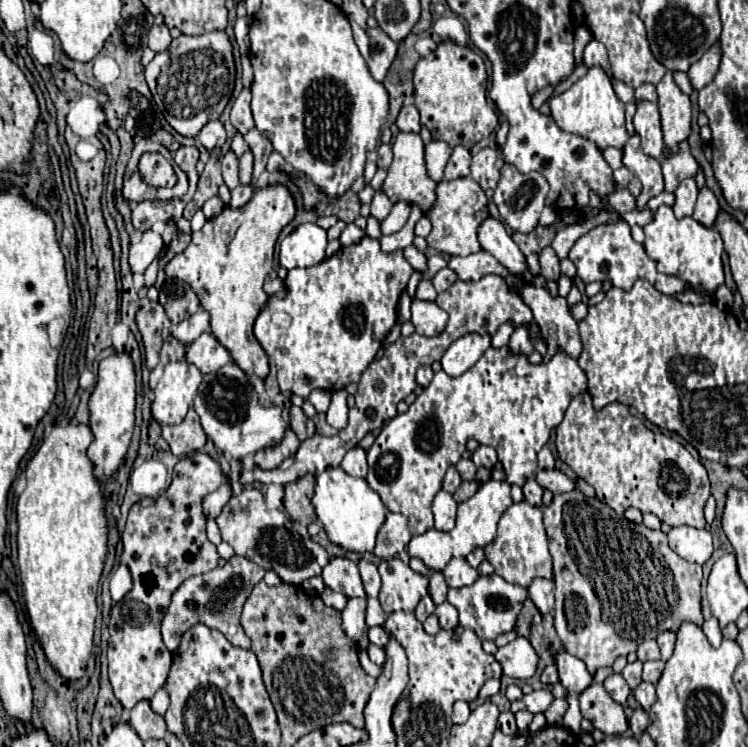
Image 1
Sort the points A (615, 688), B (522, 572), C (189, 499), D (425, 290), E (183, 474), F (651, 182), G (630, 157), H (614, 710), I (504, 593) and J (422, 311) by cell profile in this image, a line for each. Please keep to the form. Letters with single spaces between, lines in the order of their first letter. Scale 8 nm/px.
A
B
C E
D
F G
H
I
J

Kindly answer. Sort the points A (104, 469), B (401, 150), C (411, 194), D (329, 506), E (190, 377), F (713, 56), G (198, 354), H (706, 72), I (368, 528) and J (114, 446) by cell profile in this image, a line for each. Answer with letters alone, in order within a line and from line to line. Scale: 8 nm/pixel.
A J
B C
D I
E
F H
G

